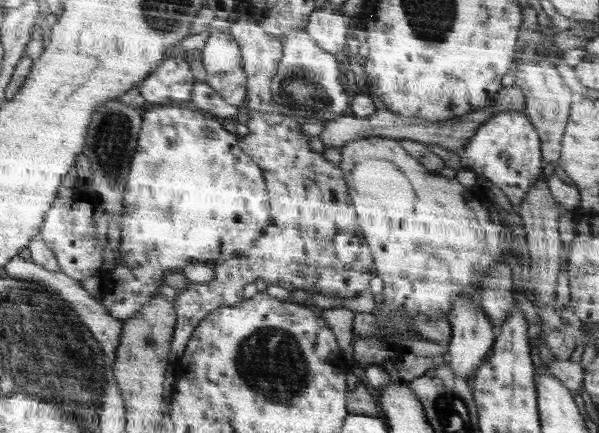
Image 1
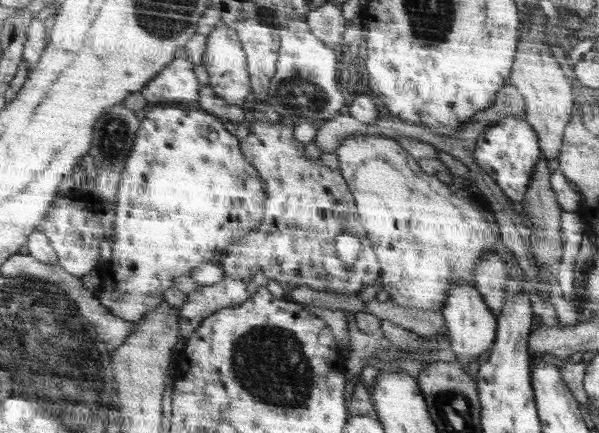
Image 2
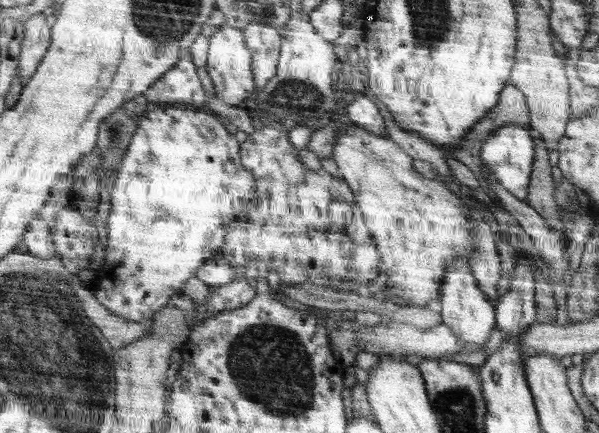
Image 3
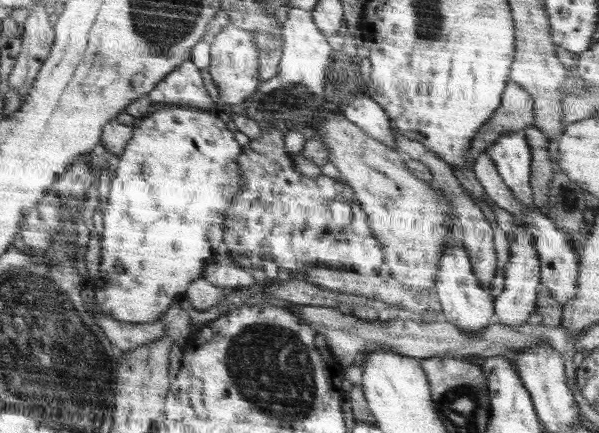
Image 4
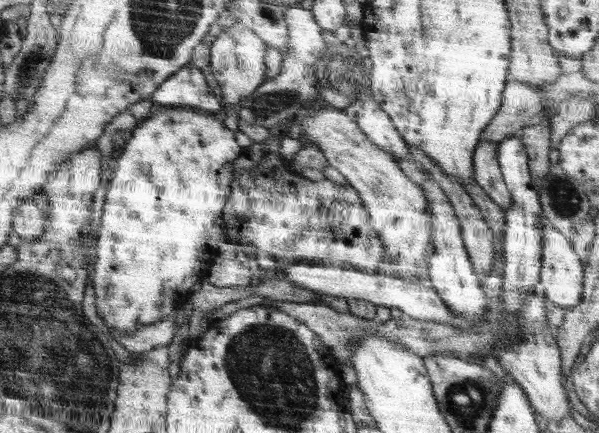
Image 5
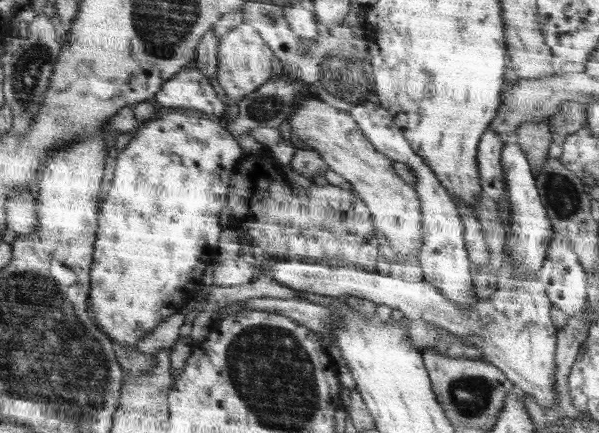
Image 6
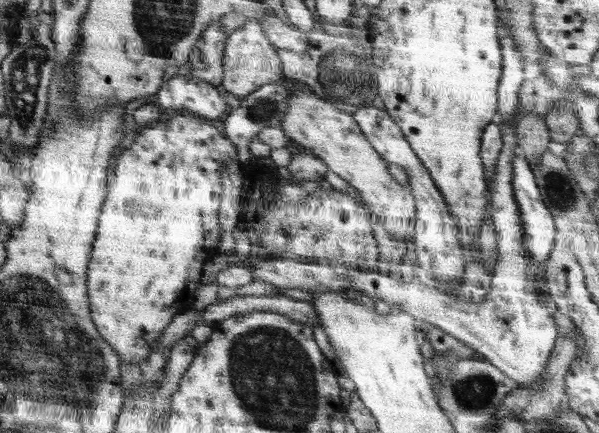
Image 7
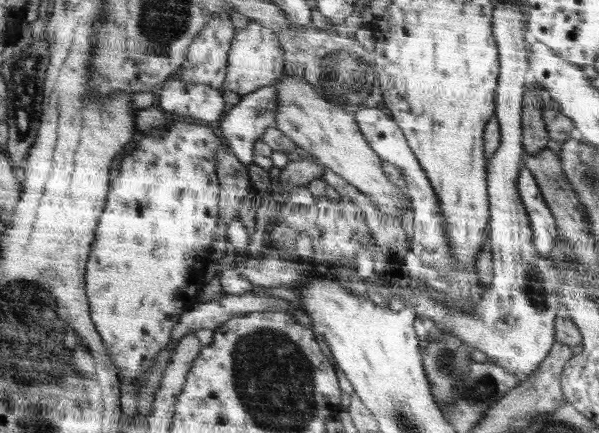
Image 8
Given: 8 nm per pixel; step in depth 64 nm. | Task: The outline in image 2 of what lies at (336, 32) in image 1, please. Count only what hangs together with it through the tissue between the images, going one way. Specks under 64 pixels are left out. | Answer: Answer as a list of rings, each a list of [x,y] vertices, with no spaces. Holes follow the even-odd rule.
[[[328,1],[324,6],[316,8],[307,18],[313,34],[332,49],[342,43],[346,26],[350,24],[348,20],[344,20],[344,16],[340,14],[340,8],[336,6],[338,5]]]

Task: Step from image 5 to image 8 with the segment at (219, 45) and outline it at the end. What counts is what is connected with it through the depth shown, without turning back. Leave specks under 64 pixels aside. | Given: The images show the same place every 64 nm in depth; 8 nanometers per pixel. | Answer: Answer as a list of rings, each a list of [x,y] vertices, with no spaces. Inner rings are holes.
[[[258,21],[247,23],[244,28],[234,33],[233,44],[230,45],[228,77],[225,81],[227,90],[241,96],[250,94],[264,86],[275,85],[285,73],[285,51],[278,42],[274,31]]]

